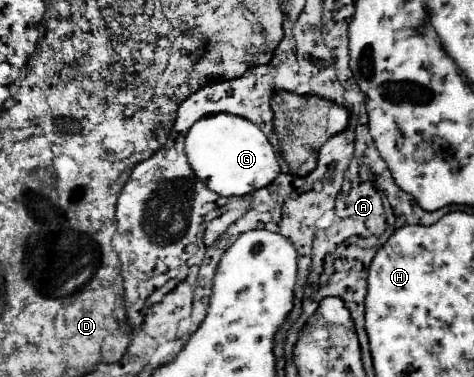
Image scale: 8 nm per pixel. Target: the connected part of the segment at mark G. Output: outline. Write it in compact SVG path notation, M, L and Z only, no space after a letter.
M216 113L198 119L186 135L186 155L196 177L222 197L254 193L270 185L280 173L274 147L260 127L230 113Z

